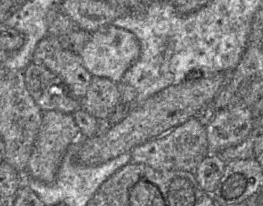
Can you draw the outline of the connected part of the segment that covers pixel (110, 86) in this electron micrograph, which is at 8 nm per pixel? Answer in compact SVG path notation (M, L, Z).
M92 76L85 96L80 100L80 107L100 122L105 122L121 101L119 83L109 78Z

